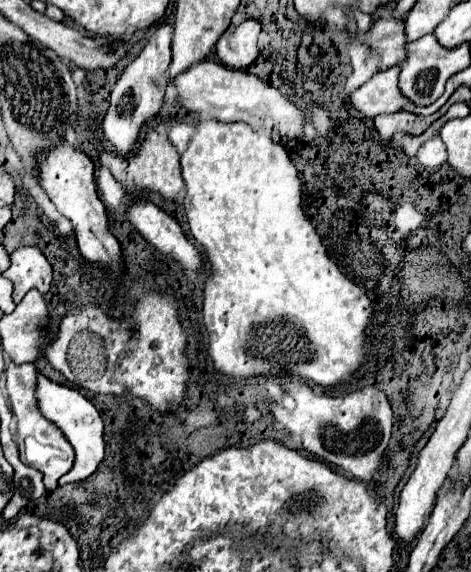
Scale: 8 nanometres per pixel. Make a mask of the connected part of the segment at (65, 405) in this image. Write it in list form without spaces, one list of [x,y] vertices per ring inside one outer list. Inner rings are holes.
[[[37,374],[37,406],[41,414],[45,416],[45,420],[55,422],[55,426],[63,432],[63,436],[69,440],[69,444],[75,450],[75,464],[65,476],[61,476],[59,484],[63,486],[63,484],[69,484],[71,480],[81,482],[89,478],[97,470],[99,462],[103,460],[103,448],[105,448],[103,446],[103,420],[97,408],[79,390],[51,382],[43,374]]]

